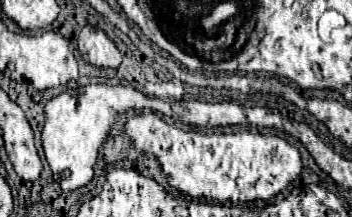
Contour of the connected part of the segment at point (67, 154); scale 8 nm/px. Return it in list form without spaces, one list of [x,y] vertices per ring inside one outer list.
[[[92,84],[88,88],[66,90],[64,94],[52,98],[46,104],[46,122],[42,130],[42,148],[44,156],[54,172],[54,178],[62,186],[62,190],[70,192],[86,186],[94,176],[94,164],[102,144],[108,140],[114,122],[120,118],[118,114],[126,114],[128,110],[154,110],[160,112],[160,100],[148,98],[132,86],[106,86]]]

